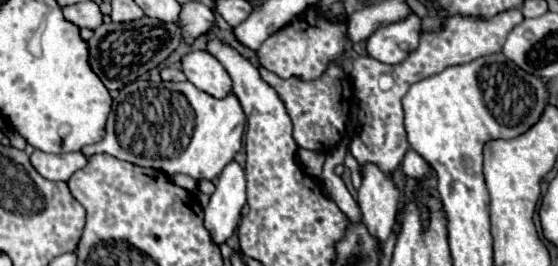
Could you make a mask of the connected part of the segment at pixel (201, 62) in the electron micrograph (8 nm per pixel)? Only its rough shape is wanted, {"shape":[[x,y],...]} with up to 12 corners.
{"shape":[[208,52],[182,58],[186,78],[214,98],[232,94],[232,78]]}

